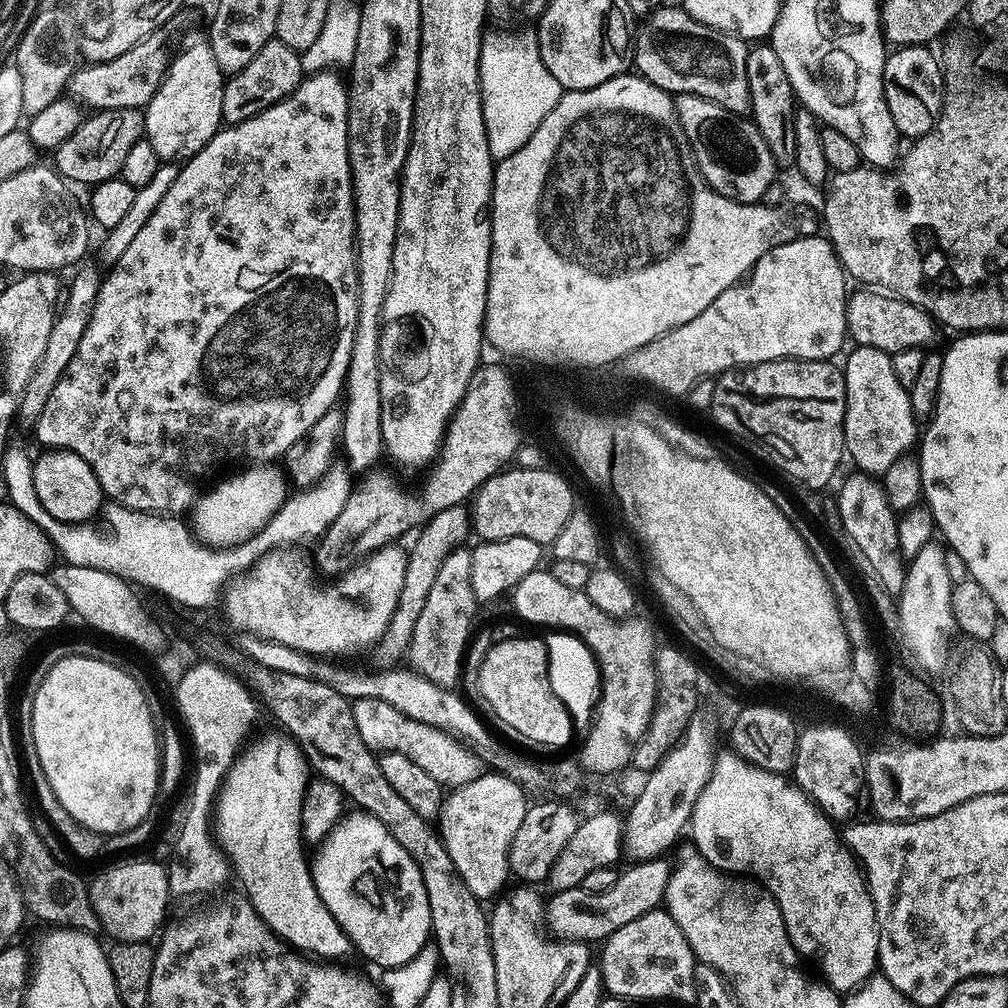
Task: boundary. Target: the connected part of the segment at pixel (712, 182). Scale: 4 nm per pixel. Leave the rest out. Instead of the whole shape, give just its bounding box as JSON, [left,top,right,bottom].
[674,94,778,204]

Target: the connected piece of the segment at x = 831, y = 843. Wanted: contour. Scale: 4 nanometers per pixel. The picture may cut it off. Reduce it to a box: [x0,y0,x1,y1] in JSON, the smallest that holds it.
[690,750,879,994]

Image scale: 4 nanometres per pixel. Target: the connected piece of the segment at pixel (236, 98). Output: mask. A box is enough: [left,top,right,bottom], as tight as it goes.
[222,38,305,126]

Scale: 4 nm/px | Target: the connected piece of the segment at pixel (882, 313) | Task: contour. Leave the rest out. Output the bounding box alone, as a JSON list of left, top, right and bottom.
[848,290,937,354]

